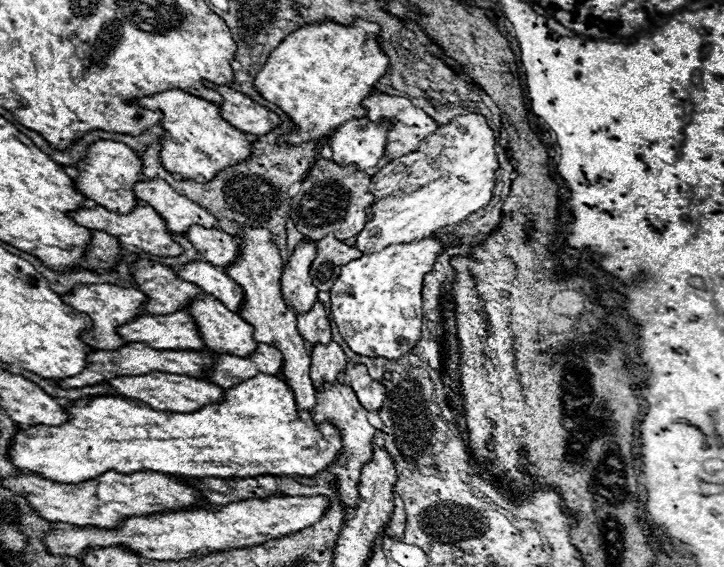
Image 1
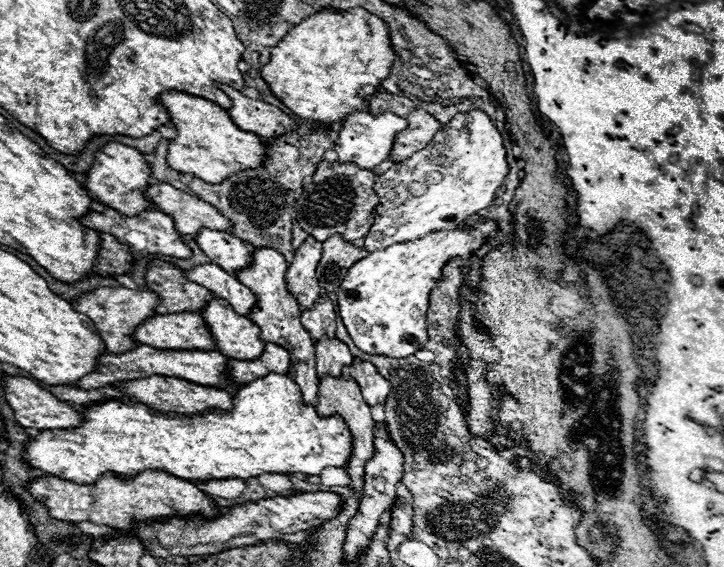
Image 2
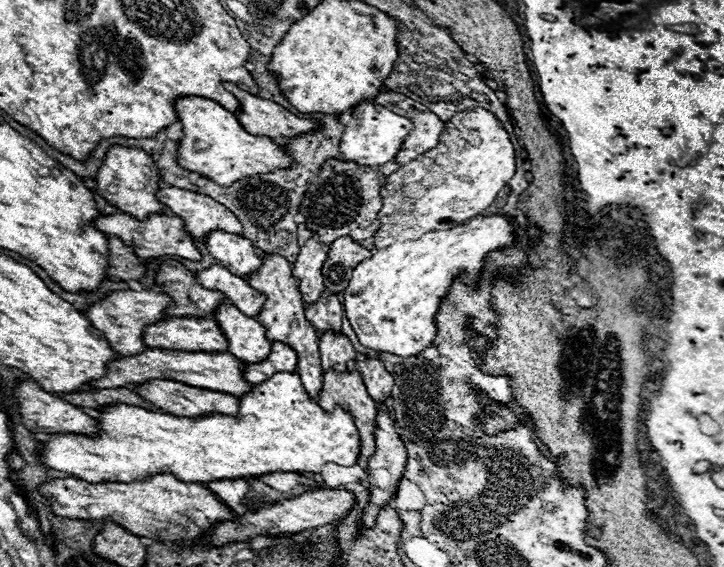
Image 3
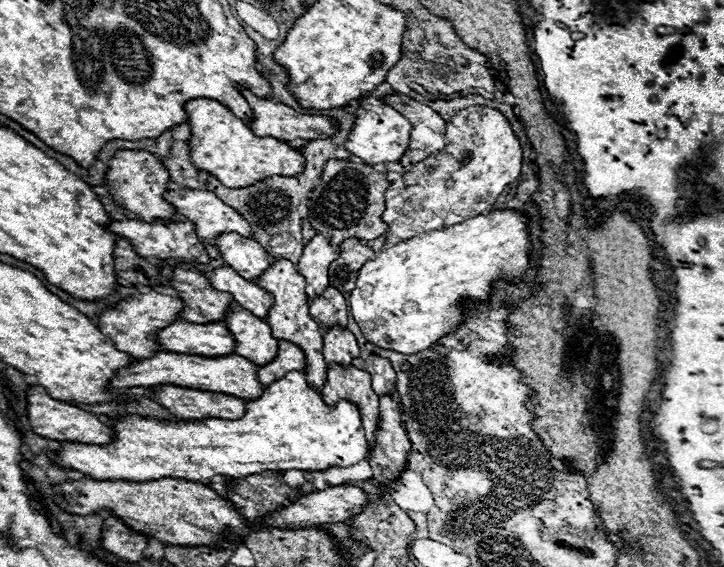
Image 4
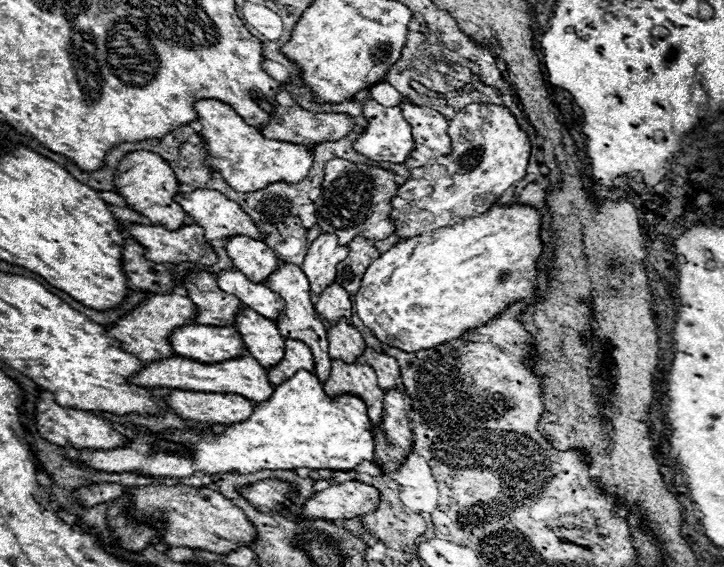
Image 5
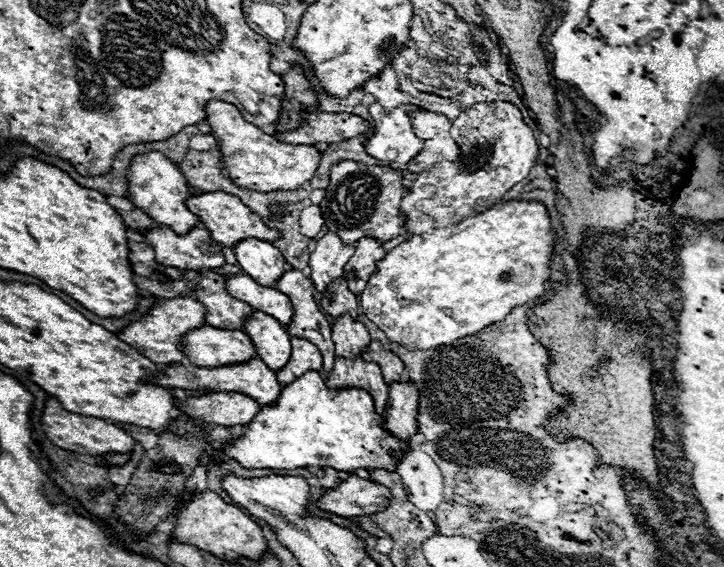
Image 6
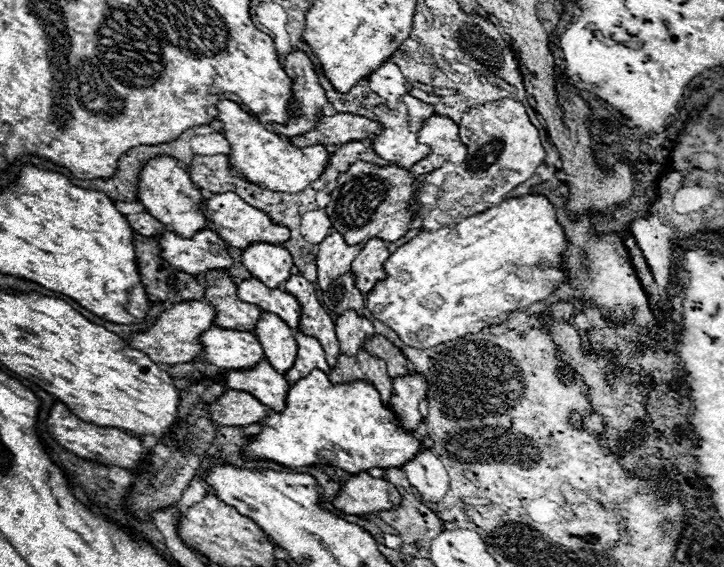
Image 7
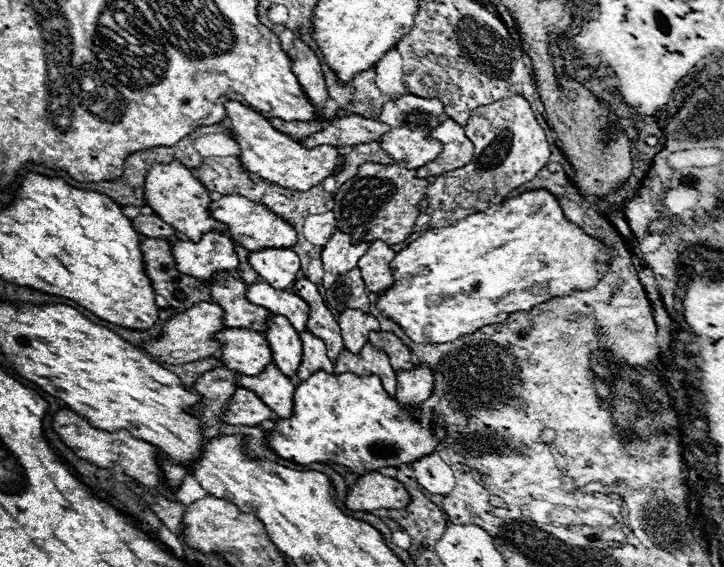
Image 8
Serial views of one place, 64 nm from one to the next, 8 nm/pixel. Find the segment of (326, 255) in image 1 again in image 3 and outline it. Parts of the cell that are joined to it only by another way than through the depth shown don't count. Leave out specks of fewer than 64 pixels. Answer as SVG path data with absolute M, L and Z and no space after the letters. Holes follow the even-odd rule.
M348 236L336 238L328 246L328 258L322 268L322 278L324 278L326 290L336 292L336 294L344 292L344 288L348 286L348 280L352 278L352 268L370 256L372 256L372 252L362 248L352 238L348 238Z

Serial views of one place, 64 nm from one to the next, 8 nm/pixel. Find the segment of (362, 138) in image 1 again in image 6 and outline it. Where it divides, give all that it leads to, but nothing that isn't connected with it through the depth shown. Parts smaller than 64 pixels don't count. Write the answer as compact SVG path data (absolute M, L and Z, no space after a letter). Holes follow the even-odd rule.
M378 102L370 104L368 114L374 120L374 128L364 142L366 154L392 164L408 164L422 150L422 142L414 136L408 120L408 112L416 108L414 104L404 104L386 110Z

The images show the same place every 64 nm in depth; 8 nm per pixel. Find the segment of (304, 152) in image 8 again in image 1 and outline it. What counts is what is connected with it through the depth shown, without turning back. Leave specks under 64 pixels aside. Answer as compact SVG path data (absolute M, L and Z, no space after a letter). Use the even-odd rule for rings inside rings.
M166 90L134 102L142 108L162 112L160 126L166 130L166 134L160 136L160 162L170 174L178 174L186 180L208 182L222 168L234 166L250 156L250 140L246 134L222 120L216 104L204 98L190 96L182 90Z

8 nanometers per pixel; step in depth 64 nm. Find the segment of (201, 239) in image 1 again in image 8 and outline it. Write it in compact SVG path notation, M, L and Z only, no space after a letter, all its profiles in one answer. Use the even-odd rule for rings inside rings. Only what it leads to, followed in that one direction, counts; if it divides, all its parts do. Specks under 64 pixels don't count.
M264 248L248 254L248 264L270 286L288 290L300 272L298 256L288 248Z

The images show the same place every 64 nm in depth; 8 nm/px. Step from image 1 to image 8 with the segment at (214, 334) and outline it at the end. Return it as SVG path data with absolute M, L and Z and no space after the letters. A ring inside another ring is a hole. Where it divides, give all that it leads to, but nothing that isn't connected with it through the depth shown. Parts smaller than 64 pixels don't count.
M280 316L268 318L268 328L264 330L264 338L270 344L272 362L278 366L282 374L292 378L300 366L302 358L302 342L294 326Z

